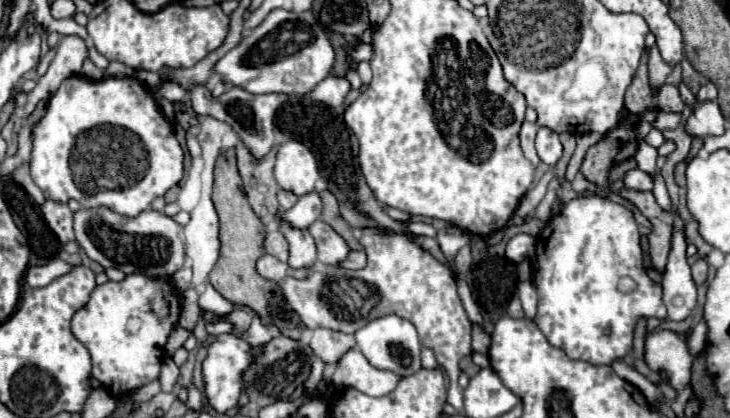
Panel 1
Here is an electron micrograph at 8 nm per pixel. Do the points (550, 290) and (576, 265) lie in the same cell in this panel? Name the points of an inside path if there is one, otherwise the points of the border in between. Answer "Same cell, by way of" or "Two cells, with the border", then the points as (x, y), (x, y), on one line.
Same cell, by way of (564, 280)

